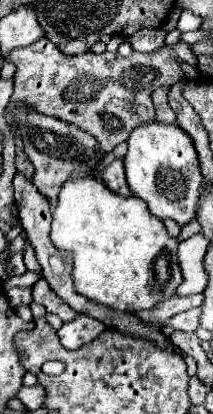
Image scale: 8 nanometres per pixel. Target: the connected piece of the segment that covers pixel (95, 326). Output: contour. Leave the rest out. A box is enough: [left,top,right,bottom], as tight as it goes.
[58,314,104,350]

